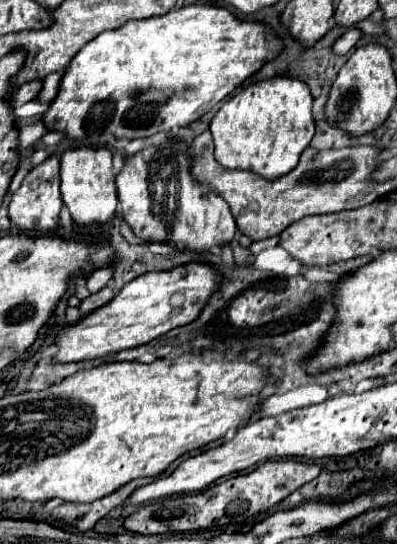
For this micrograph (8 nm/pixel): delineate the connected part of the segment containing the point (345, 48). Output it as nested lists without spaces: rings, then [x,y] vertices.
[[[349,28],[349,30],[347,30],[347,32],[333,44],[333,52],[335,52],[337,56],[347,54],[347,52],[357,44],[359,36],[361,36],[361,32],[359,32],[357,28]]]

